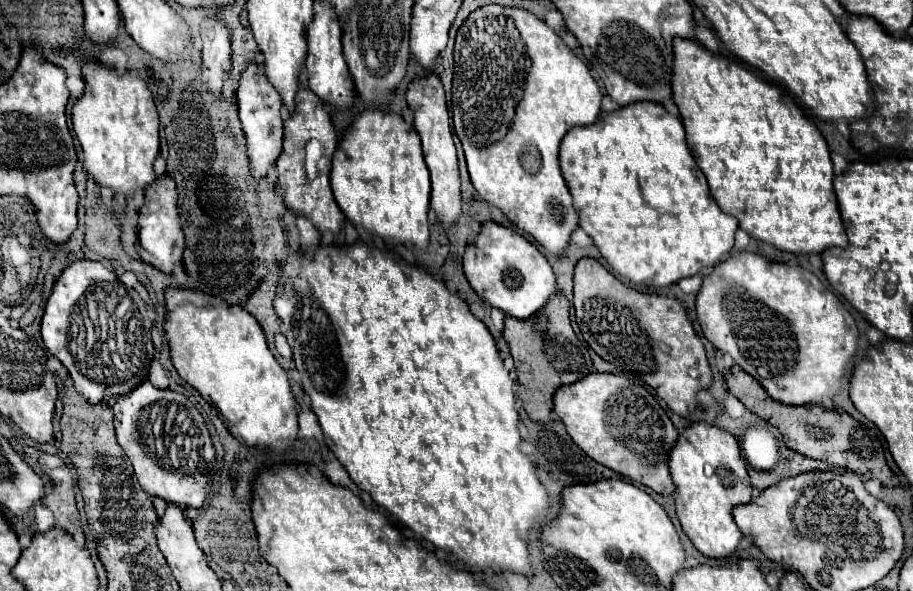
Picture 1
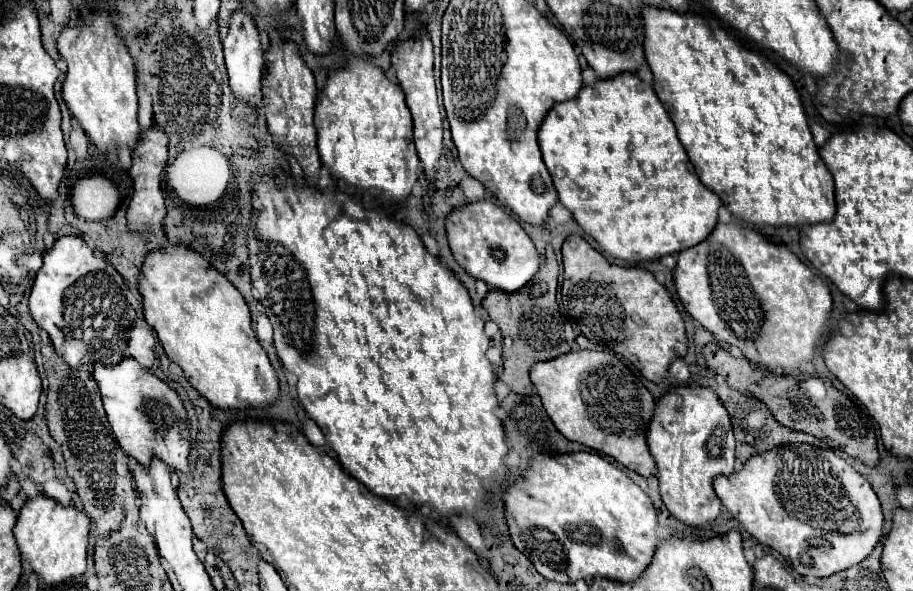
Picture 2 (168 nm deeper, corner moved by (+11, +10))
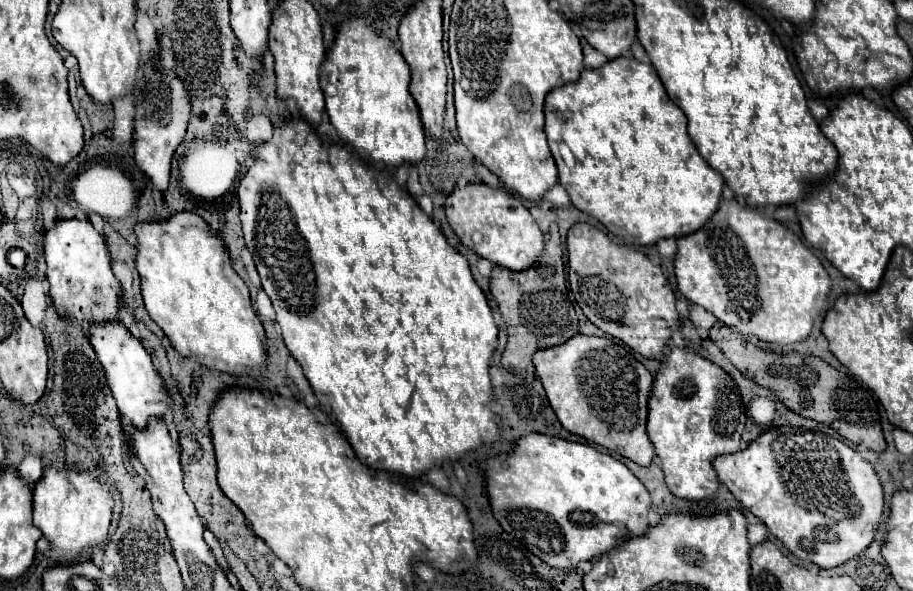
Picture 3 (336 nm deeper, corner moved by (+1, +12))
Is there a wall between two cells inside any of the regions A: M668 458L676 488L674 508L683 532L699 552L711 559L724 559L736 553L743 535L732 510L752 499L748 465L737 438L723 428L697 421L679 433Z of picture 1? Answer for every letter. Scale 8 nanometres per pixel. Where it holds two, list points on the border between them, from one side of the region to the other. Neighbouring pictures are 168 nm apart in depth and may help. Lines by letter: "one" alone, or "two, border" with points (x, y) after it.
A: one

